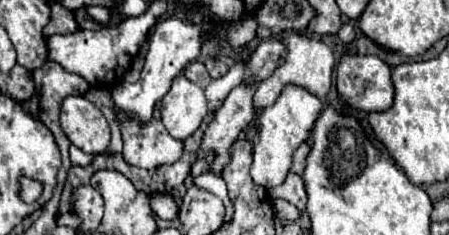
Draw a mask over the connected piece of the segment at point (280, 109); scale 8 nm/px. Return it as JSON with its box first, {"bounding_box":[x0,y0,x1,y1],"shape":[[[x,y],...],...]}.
{"bounding_box":[250,86,324,190],"shape":[[[286,86],[284,92],[280,94],[280,98],[276,100],[276,104],[262,110],[260,120],[258,120],[260,122],[258,140],[254,142],[254,152],[252,152],[254,164],[250,168],[250,176],[258,186],[270,190],[270,188],[280,186],[286,180],[290,166],[292,166],[292,154],[302,142],[306,142],[310,138],[312,126],[314,126],[316,118],[320,116],[322,108],[324,106],[322,106],[320,98],[316,98],[314,94],[310,94],[298,86]]]}

